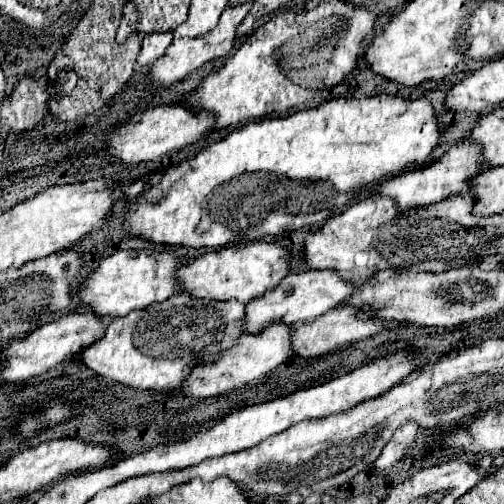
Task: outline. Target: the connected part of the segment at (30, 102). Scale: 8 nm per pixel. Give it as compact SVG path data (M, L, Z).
M43 76L23 78L9 98L13 100L13 118L7 118L7 126L17 132L33 130L47 112L49 82Z

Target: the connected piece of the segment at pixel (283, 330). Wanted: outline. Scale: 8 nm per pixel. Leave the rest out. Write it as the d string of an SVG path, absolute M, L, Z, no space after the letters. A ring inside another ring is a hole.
M271 324L259 334L243 334L239 344L227 350L217 362L193 368L189 380L183 382L181 392L191 398L211 398L217 394L225 394L233 388L245 386L247 382L273 372L291 356L291 330L293 326L289 324Z

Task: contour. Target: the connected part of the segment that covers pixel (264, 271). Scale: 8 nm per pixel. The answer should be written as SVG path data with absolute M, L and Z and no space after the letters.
M247 242L243 246L229 246L229 248L221 248L217 252L207 252L203 256L195 258L193 264L181 266L177 276L183 280L183 290L195 298L211 298L211 300L237 298L239 302L247 304L249 300L257 298L259 294L265 294L267 290L273 290L275 286L279 286L281 278L285 278L289 272L289 264L291 264L289 260L291 260L291 254L279 242Z

